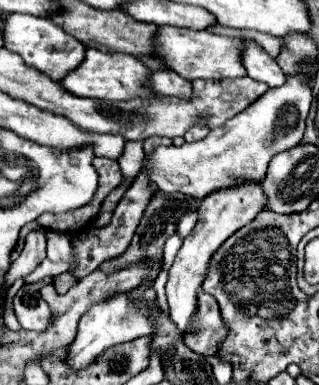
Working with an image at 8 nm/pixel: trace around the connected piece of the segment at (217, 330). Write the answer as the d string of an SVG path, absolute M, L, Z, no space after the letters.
M206 292L198 294L198 310L194 316L194 324L198 332L184 336L186 346L202 356L214 356L218 352L218 346L224 342L224 336L228 334L228 326L220 316L220 308L214 296Z

